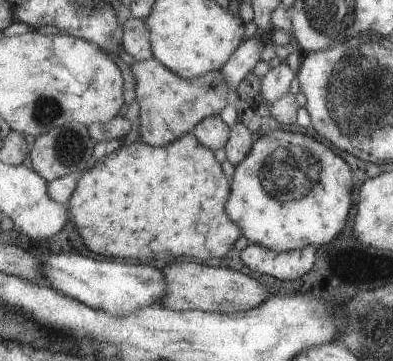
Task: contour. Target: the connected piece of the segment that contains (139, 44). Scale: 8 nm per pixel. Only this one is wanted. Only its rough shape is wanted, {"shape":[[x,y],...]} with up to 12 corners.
{"shape":[[144,19],[124,22],[122,47],[137,60],[154,57]]}

